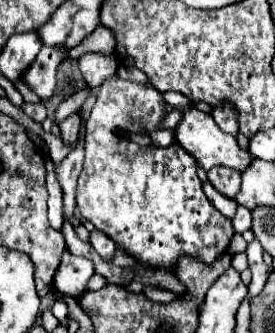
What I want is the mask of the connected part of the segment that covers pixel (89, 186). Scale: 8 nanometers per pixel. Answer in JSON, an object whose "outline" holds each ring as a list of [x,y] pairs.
{"outline":[[[98,98],[94,106],[98,106],[98,134],[86,134],[86,160],[76,192],[76,206],[82,218],[90,220],[128,254],[138,258],[138,262],[148,266],[164,266],[172,270],[182,254],[196,256],[208,264],[224,254],[234,234],[232,220],[218,212],[202,192],[196,162],[190,154],[186,154],[178,144],[166,148],[138,146],[116,132],[112,134],[112,144],[102,144],[102,98]]]}

